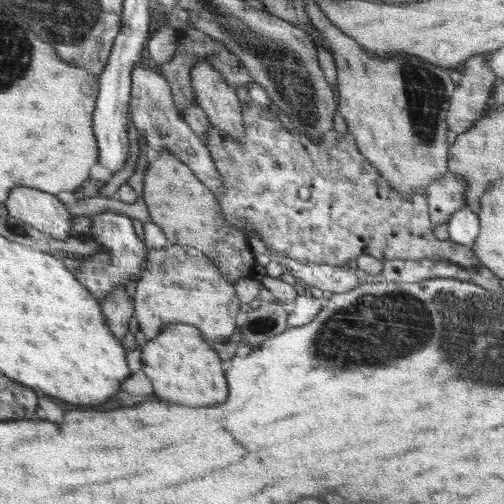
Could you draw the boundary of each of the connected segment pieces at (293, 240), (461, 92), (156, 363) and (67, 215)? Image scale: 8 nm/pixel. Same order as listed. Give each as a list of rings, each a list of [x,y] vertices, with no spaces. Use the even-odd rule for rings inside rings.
[[[254,101],[246,106],[246,120],[245,138],[234,138],[211,124],[204,140],[208,139],[205,145],[223,180],[223,186],[214,194],[225,219],[247,234],[256,234],[268,248],[290,260],[310,264],[346,265],[348,260],[368,254],[382,262],[429,259],[469,270],[478,265],[479,261],[471,246],[458,244],[450,238],[437,239],[431,226],[424,192],[415,192],[410,196],[398,193],[381,176],[376,166],[368,164],[367,157],[357,148],[352,133],[334,131],[328,132],[321,140],[310,140],[279,119],[268,105]],[[302,186],[311,192],[307,200],[298,197],[298,190]]]
[[[490,54],[475,55],[464,62],[465,70],[450,103],[449,129],[457,134],[470,130],[482,116],[496,73],[489,68]]]
[[[174,324],[142,348],[142,370],[152,380],[158,398],[190,408],[222,404],[228,396],[226,378],[218,354],[200,338],[192,324]]]
[[[28,187],[13,188],[5,200],[9,215],[58,240],[78,236],[71,230],[72,213],[56,195]]]

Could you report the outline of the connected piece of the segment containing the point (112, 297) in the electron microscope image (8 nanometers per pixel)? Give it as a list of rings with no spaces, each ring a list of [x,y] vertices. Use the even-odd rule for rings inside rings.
[[[121,284],[113,291],[110,291],[107,297],[102,301],[102,308],[106,316],[108,327],[112,334],[122,340],[128,334],[128,320],[134,314],[132,302],[128,300],[126,290],[122,290]]]

